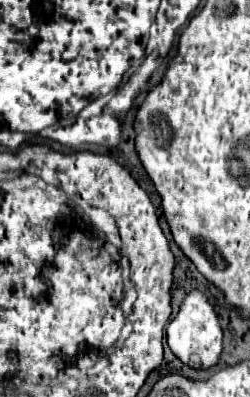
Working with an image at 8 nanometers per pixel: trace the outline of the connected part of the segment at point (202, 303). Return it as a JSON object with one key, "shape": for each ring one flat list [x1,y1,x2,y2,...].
{"shape":[[192,288,184,294,178,314,168,324,166,342,168,342,170,350,184,364,190,364,192,368,210,368,218,362,220,352,222,352,222,328,218,322,218,314,214,312,214,306,210,304,210,300,204,292]]}

